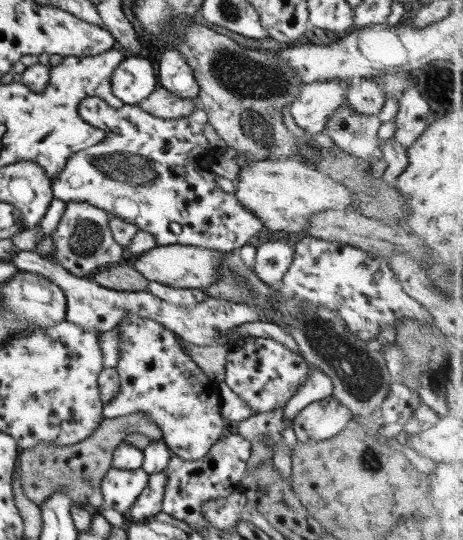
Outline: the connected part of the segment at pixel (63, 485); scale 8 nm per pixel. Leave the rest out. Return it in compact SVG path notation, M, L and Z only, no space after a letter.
M136 411L121 417L104 418L89 437L72 445L55 446L39 442L31 449L21 449L16 460L21 492L37 507L51 494L61 492L75 505L91 511L99 510L102 508L100 481L110 469L113 449L125 440L125 436L133 433L145 435L150 442L162 440L161 430L144 413Z

